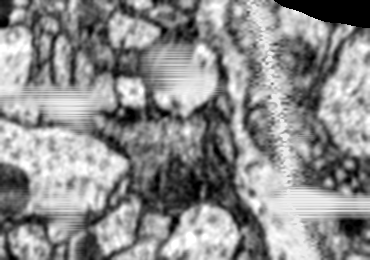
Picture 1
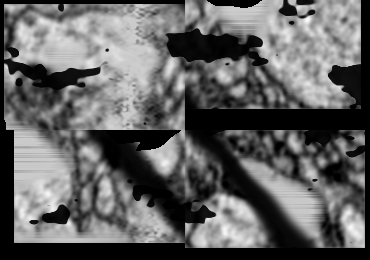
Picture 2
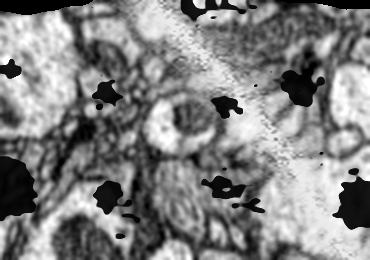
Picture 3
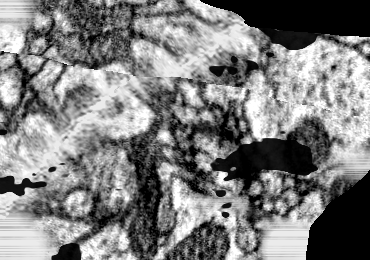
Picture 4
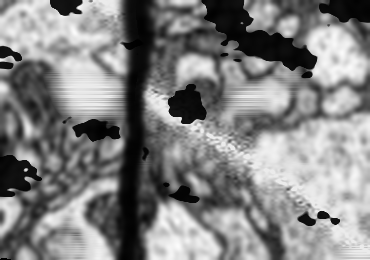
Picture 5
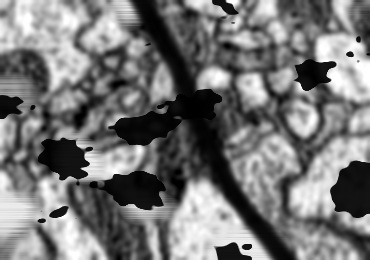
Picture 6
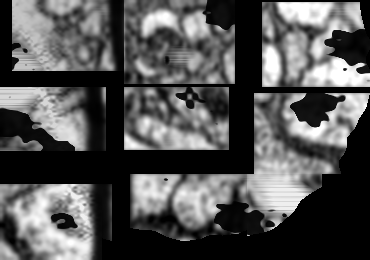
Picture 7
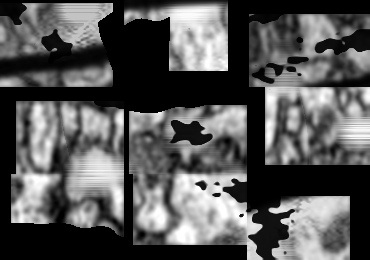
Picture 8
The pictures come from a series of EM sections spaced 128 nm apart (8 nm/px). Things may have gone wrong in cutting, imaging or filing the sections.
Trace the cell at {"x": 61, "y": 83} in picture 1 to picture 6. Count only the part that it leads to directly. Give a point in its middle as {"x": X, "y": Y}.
{"x": 302, "y": 116}

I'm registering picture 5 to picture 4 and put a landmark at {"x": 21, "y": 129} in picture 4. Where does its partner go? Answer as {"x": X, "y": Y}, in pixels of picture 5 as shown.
{"x": 257, "y": 122}

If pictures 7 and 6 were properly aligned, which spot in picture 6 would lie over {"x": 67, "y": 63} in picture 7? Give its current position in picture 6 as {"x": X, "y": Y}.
{"x": 100, "y": 101}

